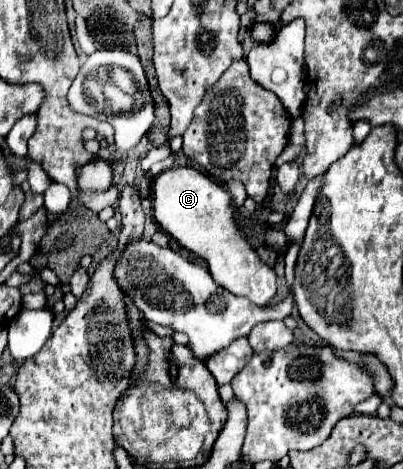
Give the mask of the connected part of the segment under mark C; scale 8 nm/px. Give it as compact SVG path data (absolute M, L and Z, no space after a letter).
M172 167L152 183L154 219L182 247L204 257L210 275L234 295L244 295L252 303L264 307L276 295L276 273L246 243L234 223L234 207L230 193L192 167Z

